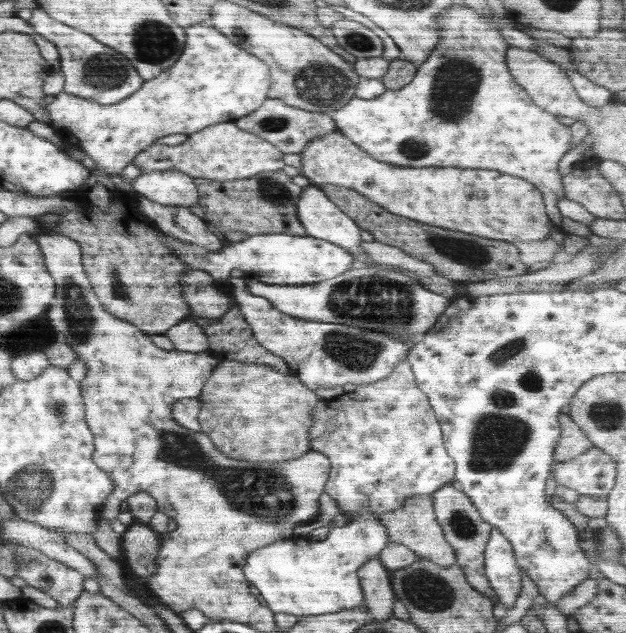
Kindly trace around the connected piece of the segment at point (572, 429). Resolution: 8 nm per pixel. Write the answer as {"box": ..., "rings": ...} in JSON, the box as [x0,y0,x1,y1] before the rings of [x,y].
{"box":[553,412,592,462],"rings":[[[560,412],[558,421],[561,432],[559,442],[553,454],[554,461],[563,462],[575,459],[585,454],[592,447],[592,442],[573,420],[571,420],[568,414]]]}

